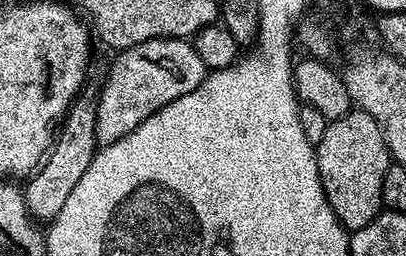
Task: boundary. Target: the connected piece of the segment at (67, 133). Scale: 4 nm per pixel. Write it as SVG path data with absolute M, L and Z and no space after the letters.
M81 93L71 103L60 128L56 132L56 139L53 142L47 158L40 164L40 167L30 176L29 182L25 185L24 195L26 205L33 219L41 223L49 223L55 219L57 213L65 205L66 198L73 193L74 186L81 181L82 174L89 169L92 159L95 156L99 142L96 137L96 105L98 98L92 94Z

